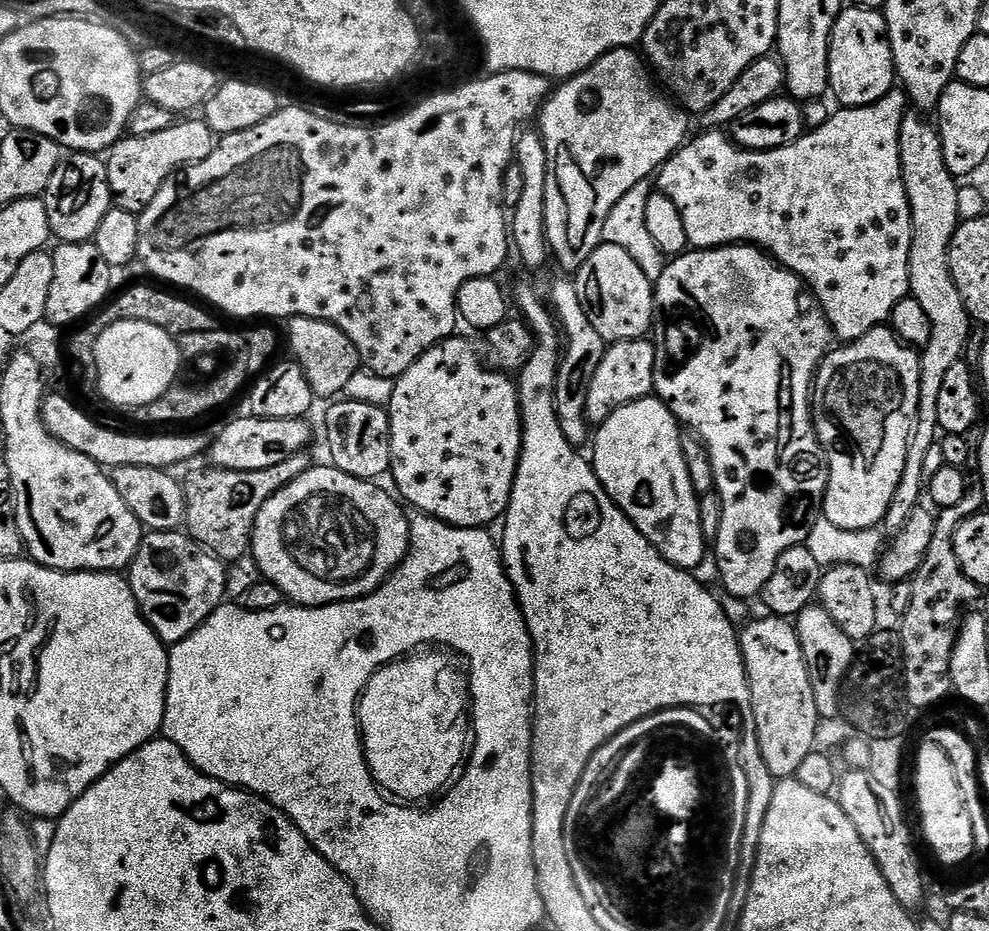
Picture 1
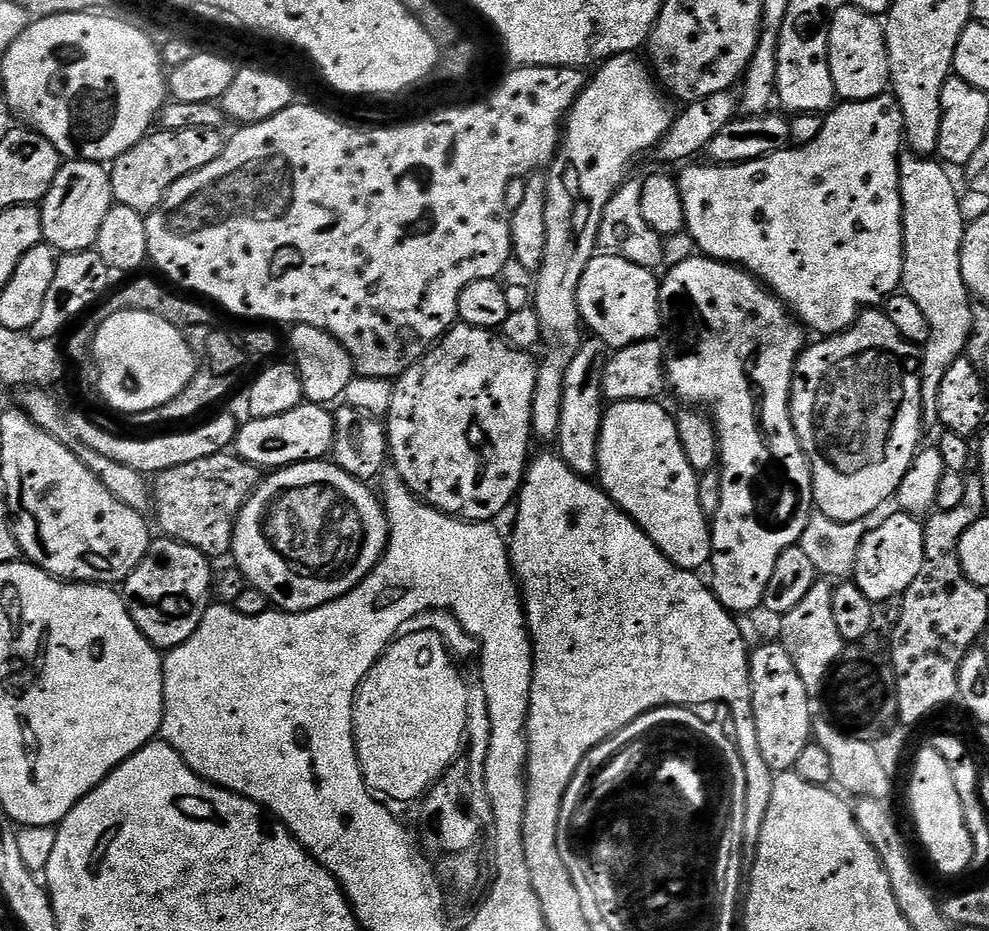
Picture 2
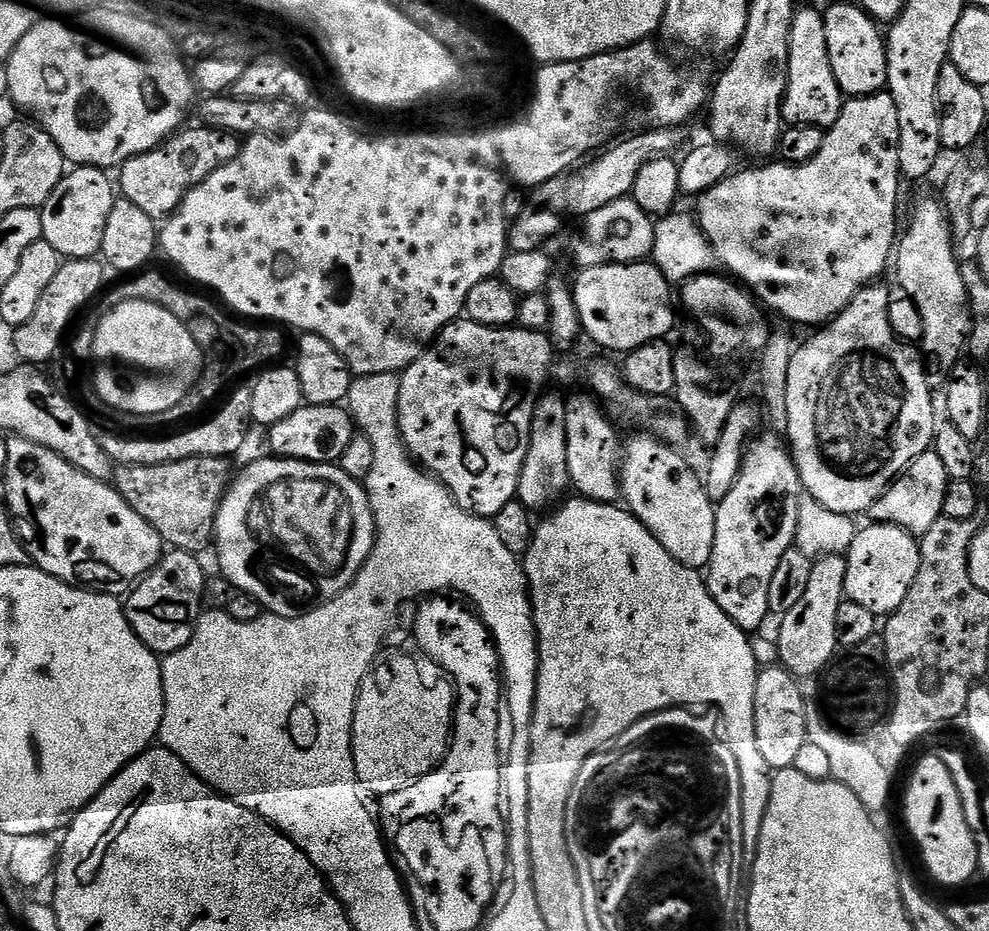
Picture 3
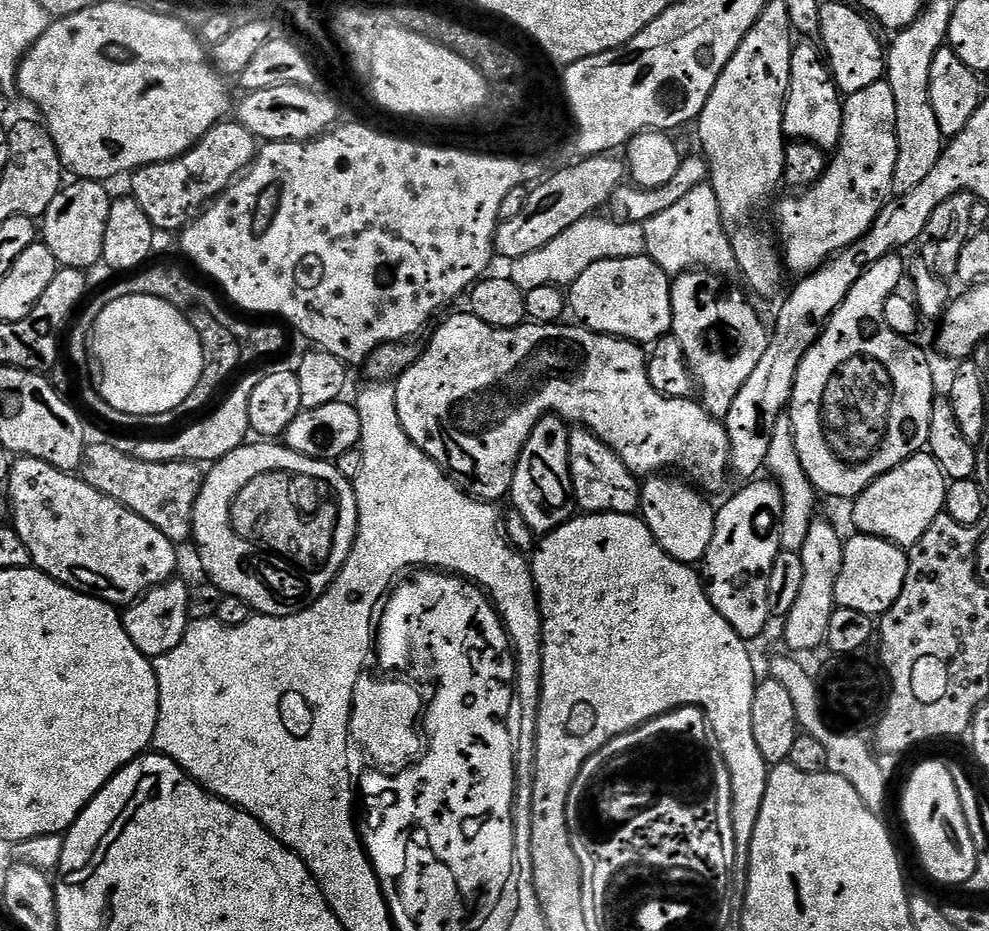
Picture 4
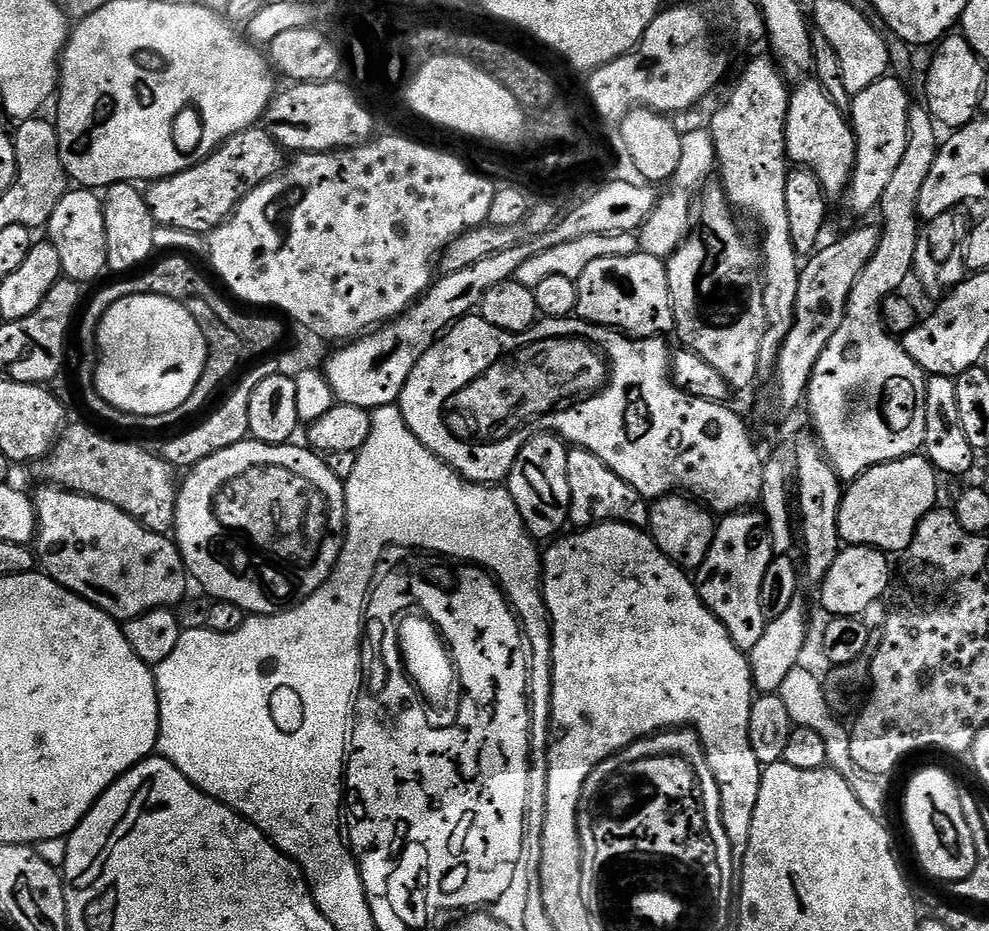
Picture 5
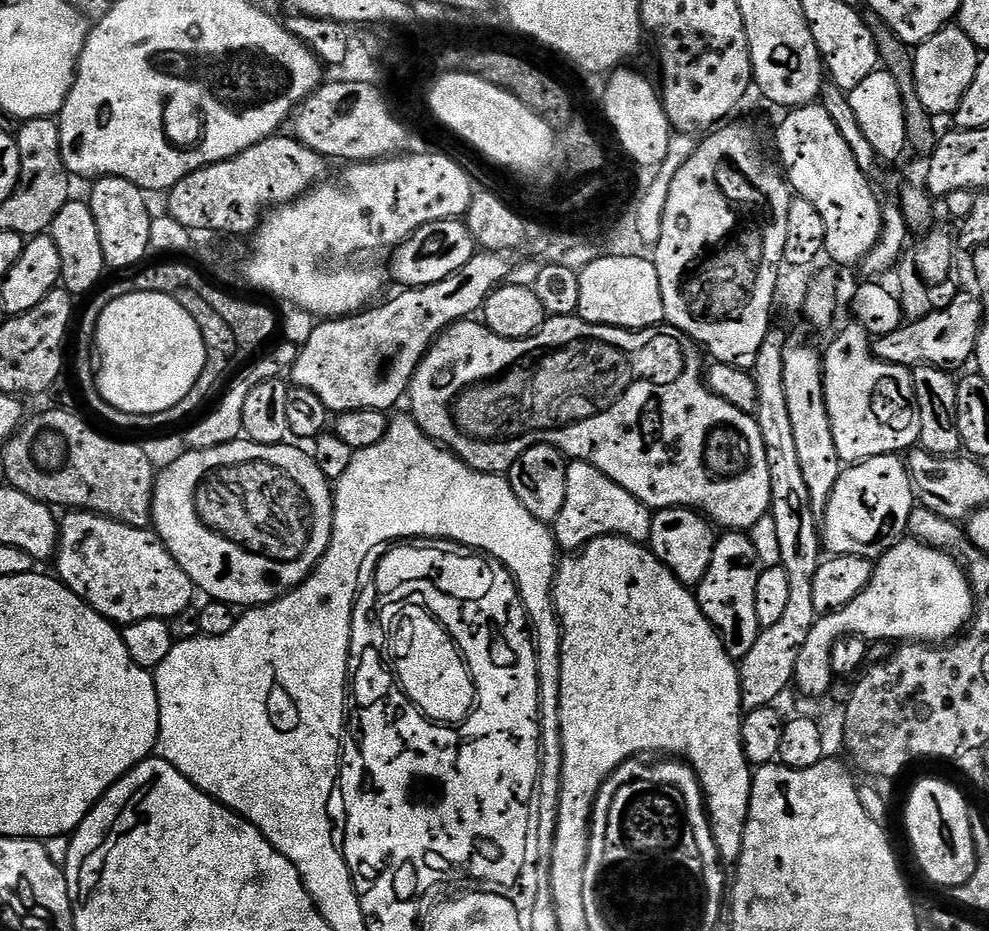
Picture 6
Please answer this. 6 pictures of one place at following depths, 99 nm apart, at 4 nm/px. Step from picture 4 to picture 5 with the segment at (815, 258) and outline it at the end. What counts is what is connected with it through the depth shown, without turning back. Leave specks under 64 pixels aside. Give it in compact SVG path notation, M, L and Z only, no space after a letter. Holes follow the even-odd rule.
M885 74L878 82L866 86L866 90L855 93L852 100L850 123L856 135L856 163L852 178L848 182L846 197L848 204L856 212L868 212L880 203L882 190L886 190L898 162L908 145L908 114L910 103L904 88L892 74Z

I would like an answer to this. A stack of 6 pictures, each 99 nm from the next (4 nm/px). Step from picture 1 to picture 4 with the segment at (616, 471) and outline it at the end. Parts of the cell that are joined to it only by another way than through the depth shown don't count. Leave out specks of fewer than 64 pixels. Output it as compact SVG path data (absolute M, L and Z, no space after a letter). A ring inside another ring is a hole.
M652 474L645 479L648 481L640 484L639 515L662 546L662 550L670 554L670 558L689 566L696 566L703 561L710 546L710 538L714 538L717 509L714 504L712 508L703 491L697 490L683 479L671 480L668 476L671 475Z

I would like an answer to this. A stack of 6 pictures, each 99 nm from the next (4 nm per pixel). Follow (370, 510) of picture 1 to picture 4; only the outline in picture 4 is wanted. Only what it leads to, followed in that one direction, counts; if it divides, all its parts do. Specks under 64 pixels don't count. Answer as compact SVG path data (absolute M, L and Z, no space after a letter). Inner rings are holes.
M256 442L260 444L245 443L243 448L226 454L221 460L211 465L208 470L202 490L198 494L198 502L195 506L195 517L192 519L192 535L194 545L200 551L200 560L208 571L207 579L218 585L225 596L242 598L251 606L253 613L262 616L293 616L302 610L309 608L322 594L328 592L328 587L340 576L340 571L346 566L354 550L356 535L358 534L358 502L356 501L356 490L353 481L342 478L338 474L335 463L326 460L315 460L306 458L294 450L290 450L280 442Z

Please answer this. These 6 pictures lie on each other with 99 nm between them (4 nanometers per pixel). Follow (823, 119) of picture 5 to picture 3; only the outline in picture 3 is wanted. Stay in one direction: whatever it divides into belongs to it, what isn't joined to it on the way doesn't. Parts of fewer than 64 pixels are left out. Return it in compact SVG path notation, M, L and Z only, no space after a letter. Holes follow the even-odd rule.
M797 7L790 26L788 85L784 91L784 105L780 107L783 123L788 126L818 126L827 130L834 126L834 122L838 122L838 114L844 109L845 99L834 78L834 66L830 66L824 12L816 8Z

